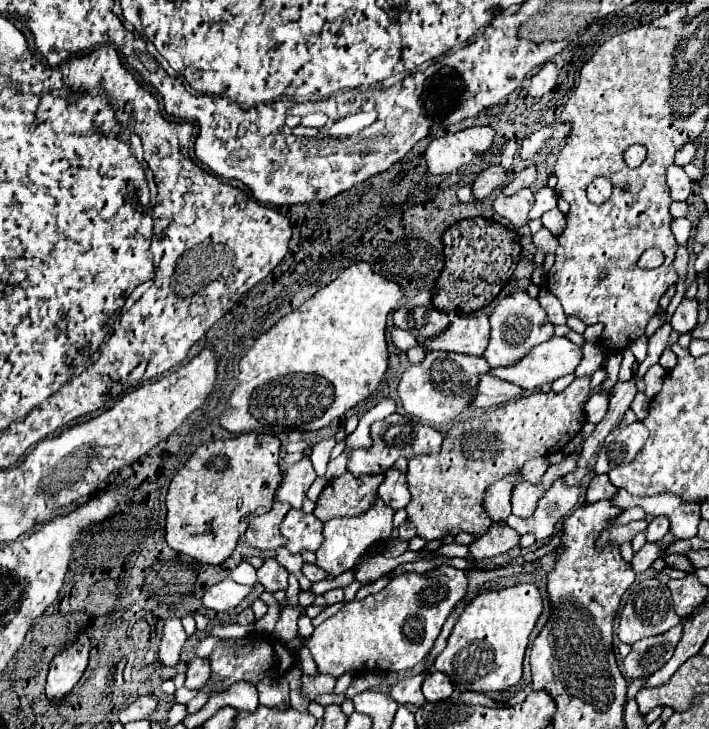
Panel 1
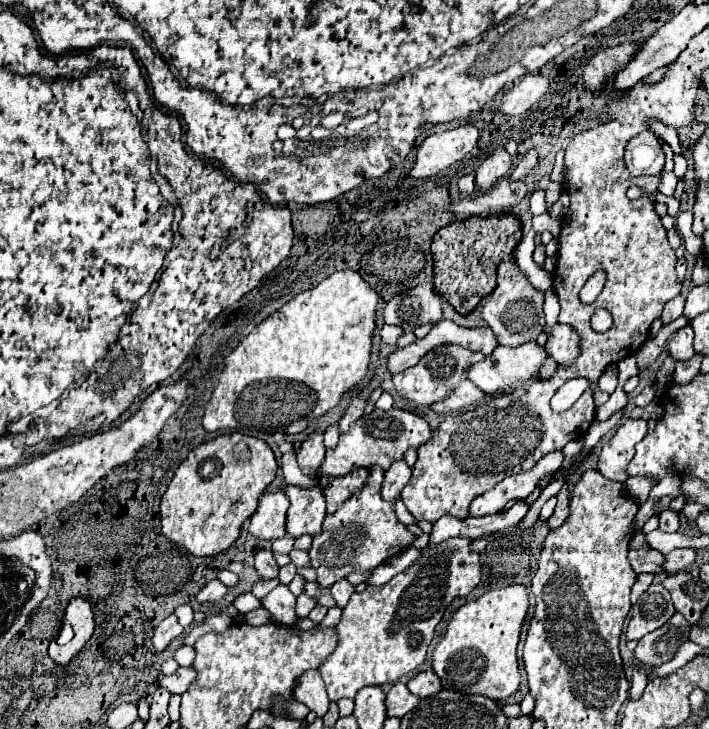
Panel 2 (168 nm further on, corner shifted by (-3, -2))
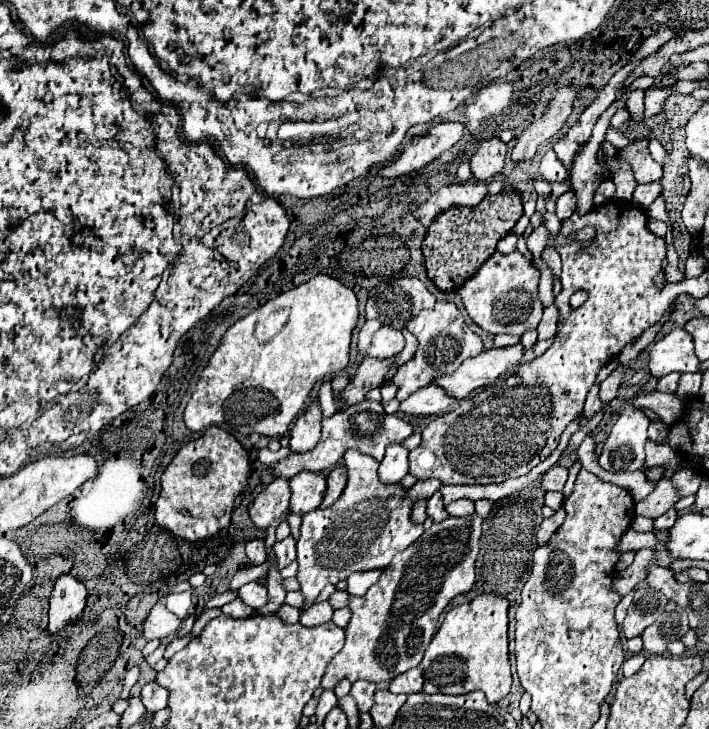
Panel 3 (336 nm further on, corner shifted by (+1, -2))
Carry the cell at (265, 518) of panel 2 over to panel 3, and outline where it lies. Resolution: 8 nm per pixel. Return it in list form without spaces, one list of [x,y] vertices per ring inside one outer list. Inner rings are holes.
[[[275,478],[269,486],[265,486],[259,492],[259,496],[249,506],[249,516],[253,524],[261,530],[271,526],[289,508],[289,498],[291,498],[289,480]]]

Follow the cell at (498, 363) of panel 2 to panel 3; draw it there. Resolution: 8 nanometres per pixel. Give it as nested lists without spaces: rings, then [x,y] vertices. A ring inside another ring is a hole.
[[[507,346],[507,348],[493,348],[483,350],[475,358],[467,358],[457,372],[449,376],[439,376],[431,384],[443,388],[451,398],[465,398],[473,390],[491,384],[501,374],[513,370],[523,356],[523,346]]]

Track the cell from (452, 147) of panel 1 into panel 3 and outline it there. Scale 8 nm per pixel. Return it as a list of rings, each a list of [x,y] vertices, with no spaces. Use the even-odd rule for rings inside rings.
[[[445,122],[445,124],[433,126],[427,134],[413,138],[403,148],[401,156],[395,162],[379,168],[379,176],[397,178],[407,172],[419,170],[421,166],[429,164],[439,154],[449,150],[461,138],[461,134],[463,134],[463,124],[459,122]]]

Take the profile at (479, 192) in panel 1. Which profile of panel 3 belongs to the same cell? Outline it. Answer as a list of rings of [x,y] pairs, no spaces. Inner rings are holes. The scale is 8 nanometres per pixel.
[[[491,138],[481,142],[481,146],[471,156],[471,172],[475,180],[491,180],[497,172],[501,172],[505,162],[507,146],[499,138]]]

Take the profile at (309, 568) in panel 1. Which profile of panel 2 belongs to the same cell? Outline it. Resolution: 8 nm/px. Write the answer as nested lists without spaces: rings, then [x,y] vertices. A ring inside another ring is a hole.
[[[293,550],[289,554],[291,562],[297,566],[297,568],[311,568],[311,562],[309,562],[309,554],[303,552],[303,550]]]

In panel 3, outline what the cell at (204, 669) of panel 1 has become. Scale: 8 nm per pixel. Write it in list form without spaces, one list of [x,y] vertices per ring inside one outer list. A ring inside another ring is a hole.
[[[155,682],[145,684],[141,690],[141,702],[145,706],[145,712],[157,712],[157,710],[165,708],[167,700],[169,698],[167,698],[165,690],[161,690],[161,686],[157,686]]]

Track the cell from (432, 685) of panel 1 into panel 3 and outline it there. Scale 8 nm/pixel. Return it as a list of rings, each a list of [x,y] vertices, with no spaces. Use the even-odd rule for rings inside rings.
[[[411,668],[403,674],[399,674],[397,678],[391,680],[389,684],[389,690],[399,694],[413,694],[413,692],[421,692],[421,686],[423,686],[423,672],[419,668]]]

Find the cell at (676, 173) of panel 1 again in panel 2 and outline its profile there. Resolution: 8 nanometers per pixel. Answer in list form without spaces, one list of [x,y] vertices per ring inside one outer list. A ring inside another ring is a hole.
[[[663,172],[663,180],[661,180],[661,186],[659,186],[659,192],[663,196],[673,198],[673,194],[677,190],[677,182],[679,182],[679,178],[675,176],[675,172]]]

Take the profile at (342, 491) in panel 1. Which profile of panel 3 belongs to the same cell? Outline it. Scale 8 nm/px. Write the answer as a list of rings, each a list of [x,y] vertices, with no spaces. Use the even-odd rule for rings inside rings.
[[[339,464],[327,474],[327,490],[325,490],[321,508],[331,506],[341,496],[341,490],[345,488],[345,482],[347,482],[347,470],[345,470],[343,464]]]

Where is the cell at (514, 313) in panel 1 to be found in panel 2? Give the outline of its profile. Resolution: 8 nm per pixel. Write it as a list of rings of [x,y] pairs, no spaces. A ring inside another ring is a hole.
[[[503,262],[501,268],[497,268],[497,288],[493,290],[493,294],[489,294],[489,298],[483,298],[481,302],[481,316],[485,318],[485,322],[489,324],[489,328],[493,330],[493,334],[497,336],[497,344],[499,346],[521,346],[529,340],[537,340],[539,334],[543,334],[545,328],[545,314],[543,314],[543,292],[535,290],[525,274],[517,268],[515,262]]]

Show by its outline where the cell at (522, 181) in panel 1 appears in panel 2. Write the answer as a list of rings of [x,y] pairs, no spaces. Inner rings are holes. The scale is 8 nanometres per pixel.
[[[527,150],[527,154],[523,156],[523,160],[517,164],[517,168],[513,170],[513,174],[509,176],[513,182],[521,180],[523,176],[527,176],[533,168],[537,166],[537,152],[535,150]]]

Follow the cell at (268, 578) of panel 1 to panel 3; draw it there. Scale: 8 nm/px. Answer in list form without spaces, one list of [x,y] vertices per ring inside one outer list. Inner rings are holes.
[[[255,538],[251,542],[247,542],[245,546],[247,550],[247,556],[253,564],[261,564],[261,554],[263,554],[263,562],[265,562],[265,544],[263,544],[263,538]]]

